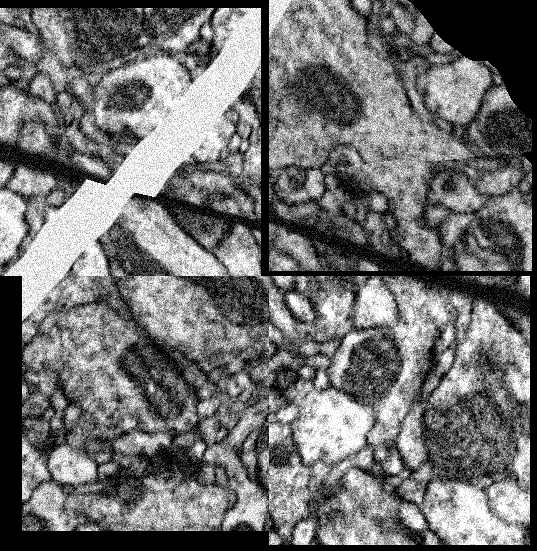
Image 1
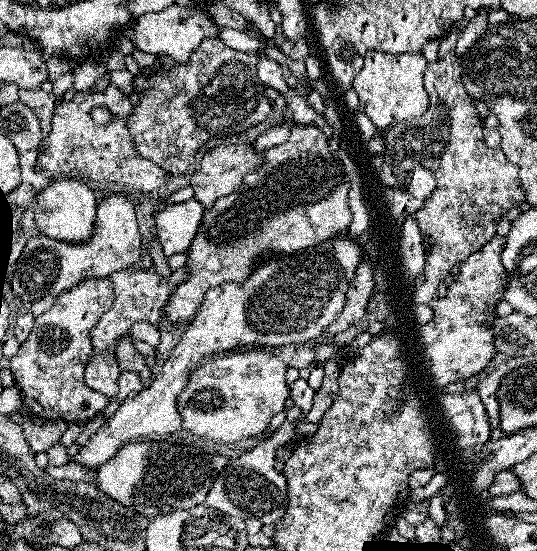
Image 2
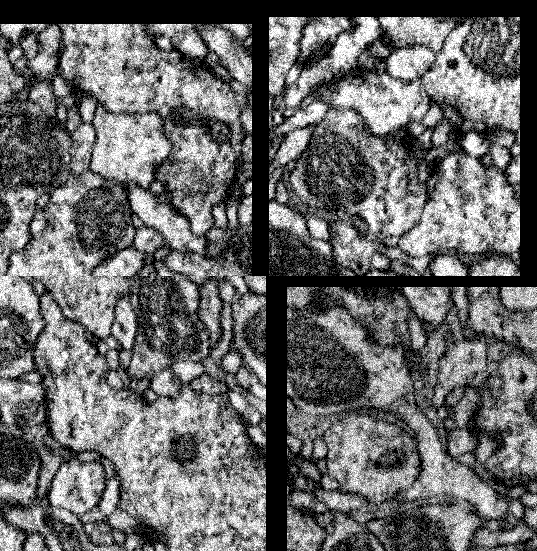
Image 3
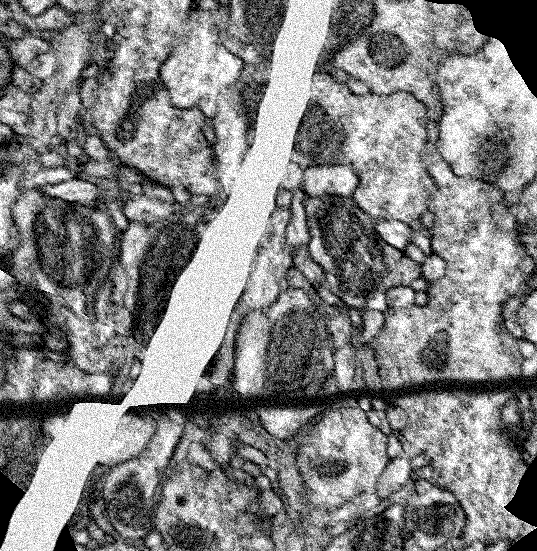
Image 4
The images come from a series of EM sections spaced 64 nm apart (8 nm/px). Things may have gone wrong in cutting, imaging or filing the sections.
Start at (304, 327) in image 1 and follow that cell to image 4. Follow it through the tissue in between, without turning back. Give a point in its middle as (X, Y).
(292, 175)

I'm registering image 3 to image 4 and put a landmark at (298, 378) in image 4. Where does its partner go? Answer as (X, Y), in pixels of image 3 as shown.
(317, 375)

